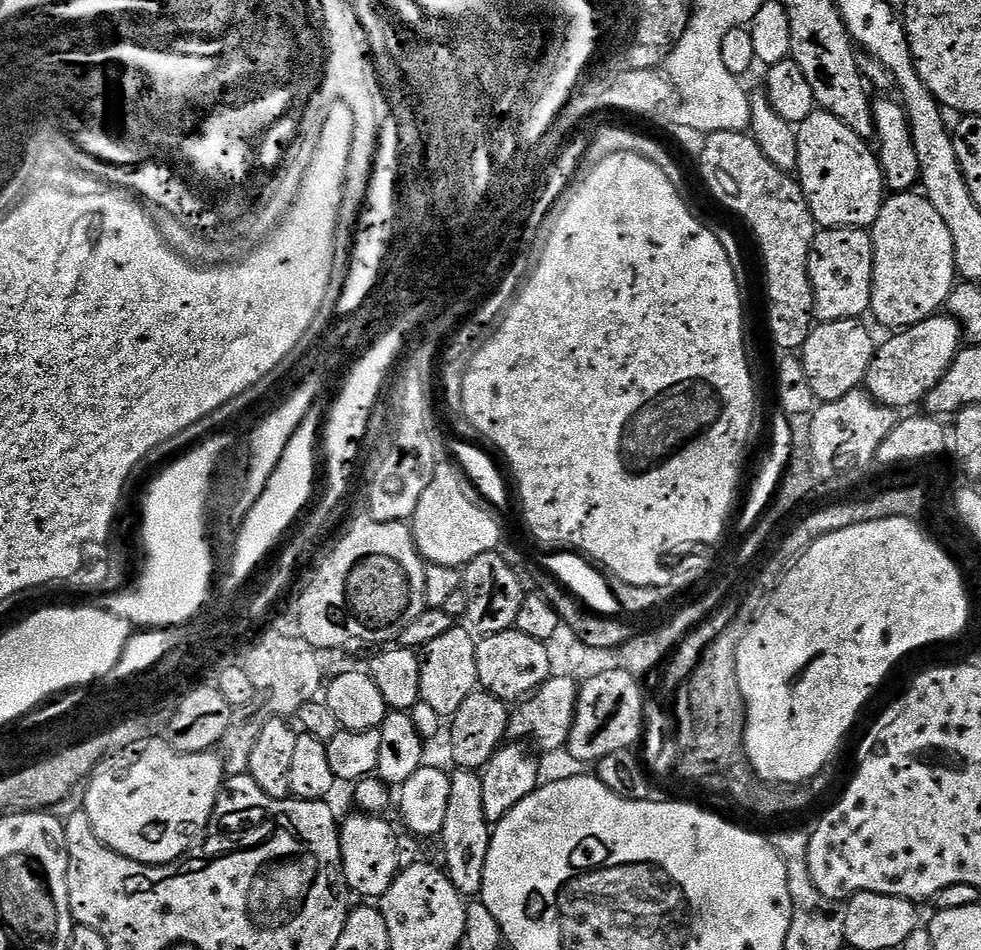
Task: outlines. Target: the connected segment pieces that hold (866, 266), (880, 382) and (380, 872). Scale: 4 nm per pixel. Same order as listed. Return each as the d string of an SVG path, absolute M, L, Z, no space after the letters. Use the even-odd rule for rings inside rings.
M826 228L817 231L808 259L808 273L812 283L814 316L817 321L860 320L863 312L867 313L872 307L874 254L871 231L862 228Z
M937 314L920 324L915 324L913 328L906 328L889 336L892 337L885 344L881 343L877 347L876 355L870 362L866 377L866 392L886 408L903 410L911 404L918 403L919 400L921 403L928 392L934 390L934 386L938 386L938 382L948 373L950 366L956 361L956 356L962 351L962 343L960 344L962 329L951 315Z
M355 814L348 821L339 825L340 853L344 877L349 889L360 896L379 898L390 890L396 873L402 867L400 861L400 840L396 832L384 821L380 814Z

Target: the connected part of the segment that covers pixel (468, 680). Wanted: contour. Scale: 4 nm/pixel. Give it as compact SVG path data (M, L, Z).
M453 626L449 632L442 634L442 638L434 638L434 642L430 642L422 652L420 698L423 707L445 718L455 716L458 706L462 706L468 695L478 688L476 640L467 627L460 627L464 626Z

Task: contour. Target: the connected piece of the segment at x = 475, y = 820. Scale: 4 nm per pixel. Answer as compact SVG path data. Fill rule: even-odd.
M456 770L451 773L450 803L446 809L446 826L442 833L444 840L444 861L450 882L460 895L476 898L484 891L486 858L492 841L493 825L486 818L486 806L482 806L484 777L476 770Z

